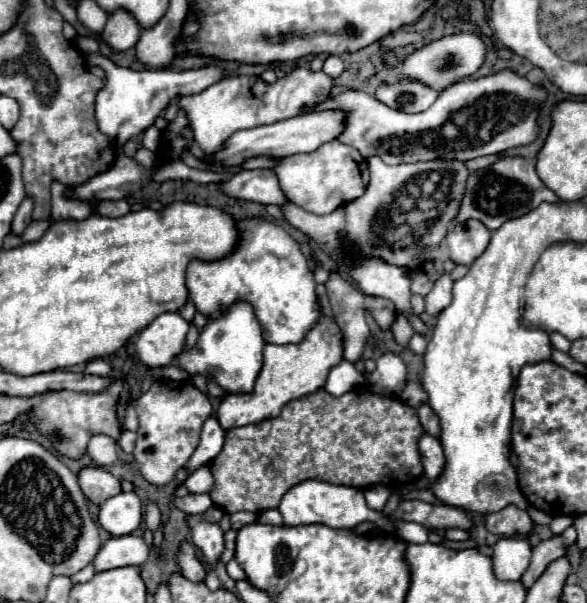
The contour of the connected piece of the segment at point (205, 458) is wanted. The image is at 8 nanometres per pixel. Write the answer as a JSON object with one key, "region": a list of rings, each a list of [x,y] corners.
{"region":[[[210,417],[204,427],[202,427],[202,437],[200,437],[200,445],[196,447],[194,455],[190,457],[186,469],[188,471],[196,471],[202,465],[208,465],[220,451],[224,445],[224,435],[226,431],[218,425],[216,417]]]}

